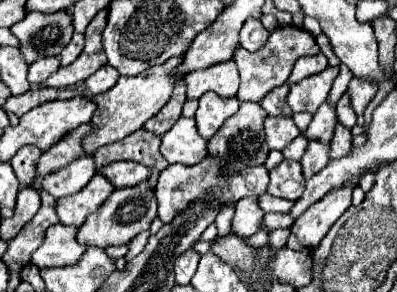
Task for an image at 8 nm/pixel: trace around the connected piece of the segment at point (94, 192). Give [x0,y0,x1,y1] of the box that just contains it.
[56,174,114,228]

